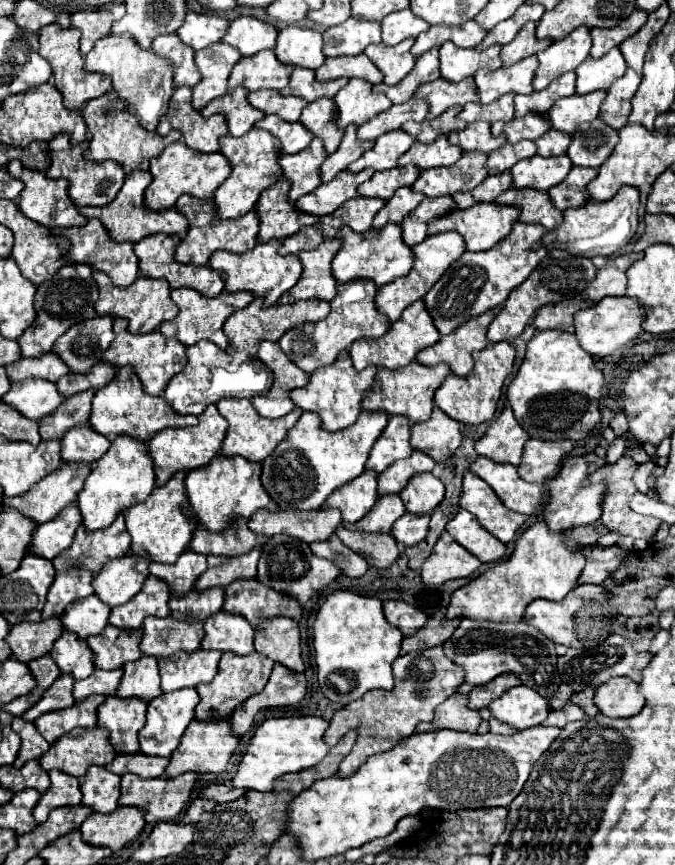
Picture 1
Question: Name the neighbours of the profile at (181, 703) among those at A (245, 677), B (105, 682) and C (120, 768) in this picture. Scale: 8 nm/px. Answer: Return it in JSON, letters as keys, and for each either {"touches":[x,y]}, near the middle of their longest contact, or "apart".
{"A":{"touches":[198,702]},"B":"apart","C":{"touches":[153,756]}}

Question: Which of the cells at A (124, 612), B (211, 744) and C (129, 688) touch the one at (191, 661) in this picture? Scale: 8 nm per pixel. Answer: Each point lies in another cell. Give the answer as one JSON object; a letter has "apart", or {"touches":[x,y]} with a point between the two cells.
{"A":"apart","B":"apart","C":{"touches":[159,676]}}

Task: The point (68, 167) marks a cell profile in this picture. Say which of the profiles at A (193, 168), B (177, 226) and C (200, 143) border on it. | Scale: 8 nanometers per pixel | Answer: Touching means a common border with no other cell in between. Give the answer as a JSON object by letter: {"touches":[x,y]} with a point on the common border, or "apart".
{"A":"apart","B":{"touches":[109,202]},"C":"apart"}

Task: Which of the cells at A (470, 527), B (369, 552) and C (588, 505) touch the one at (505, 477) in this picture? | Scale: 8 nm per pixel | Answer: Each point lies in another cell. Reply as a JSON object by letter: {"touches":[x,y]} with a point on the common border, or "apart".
{"A":"apart","B":"apart","C":{"touches":[546,498]}}

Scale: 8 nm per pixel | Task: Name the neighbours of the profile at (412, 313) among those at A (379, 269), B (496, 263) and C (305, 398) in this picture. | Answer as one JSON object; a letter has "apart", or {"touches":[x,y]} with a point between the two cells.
{"A":"apart","B":{"touches":[431,318]},"C":{"touches":[359,369]}}

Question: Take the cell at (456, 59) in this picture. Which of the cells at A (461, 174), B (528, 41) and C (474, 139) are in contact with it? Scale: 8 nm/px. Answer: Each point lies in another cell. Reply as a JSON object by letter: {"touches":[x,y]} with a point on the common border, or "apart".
{"A":"apart","B":{"touches":[499,56]},"C":"apart"}

